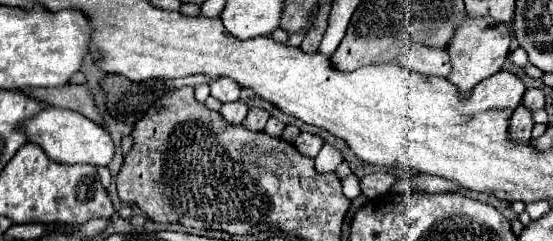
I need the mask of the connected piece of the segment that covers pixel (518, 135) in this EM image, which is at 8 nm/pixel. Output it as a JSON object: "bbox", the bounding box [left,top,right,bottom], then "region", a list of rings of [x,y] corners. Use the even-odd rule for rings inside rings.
{"bbox":[509,106,533,144],"region":[[[517,106],[517,110],[511,116],[511,124],[509,124],[509,140],[517,142],[517,144],[529,142],[531,140],[531,128],[533,128],[531,112],[525,106]]]}

